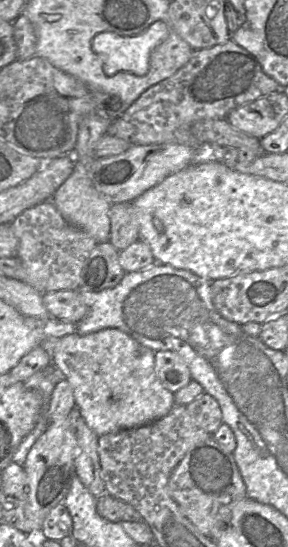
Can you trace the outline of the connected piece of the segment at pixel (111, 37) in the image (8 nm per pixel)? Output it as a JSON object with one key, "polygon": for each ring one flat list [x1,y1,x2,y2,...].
{"polygon":[[162,20,156,21,136,36,101,32,93,38,92,50,102,60,107,76,113,76,120,71,143,76,149,68,151,52,167,38,168,34,169,27]]}

